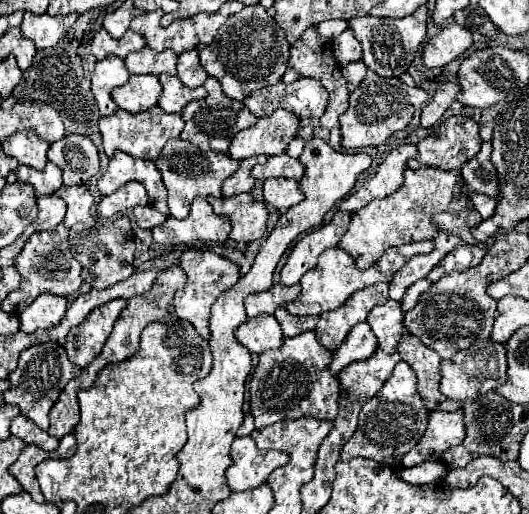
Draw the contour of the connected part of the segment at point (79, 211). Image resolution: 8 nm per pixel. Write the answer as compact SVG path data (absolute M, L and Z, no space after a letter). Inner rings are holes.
M84 185L80 186L62 186L54 192L56 196L60 196L67 204L67 212L64 218L64 224L70 228L72 224L83 223L88 228L95 227L95 219L90 214L90 208L94 204L94 198L90 194L90 190Z

